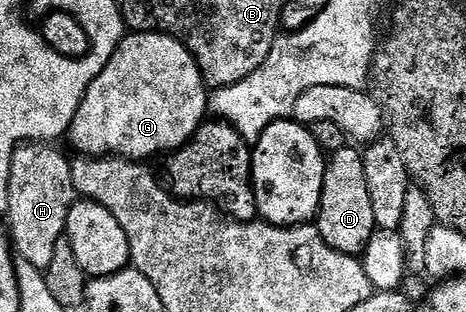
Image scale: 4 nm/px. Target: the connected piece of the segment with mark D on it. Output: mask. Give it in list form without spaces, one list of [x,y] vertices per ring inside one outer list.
[[[345,148],[329,155],[316,225],[318,235],[336,252],[362,256],[374,235],[376,218],[373,216],[368,181],[365,180],[363,155],[351,149],[354,148]]]

